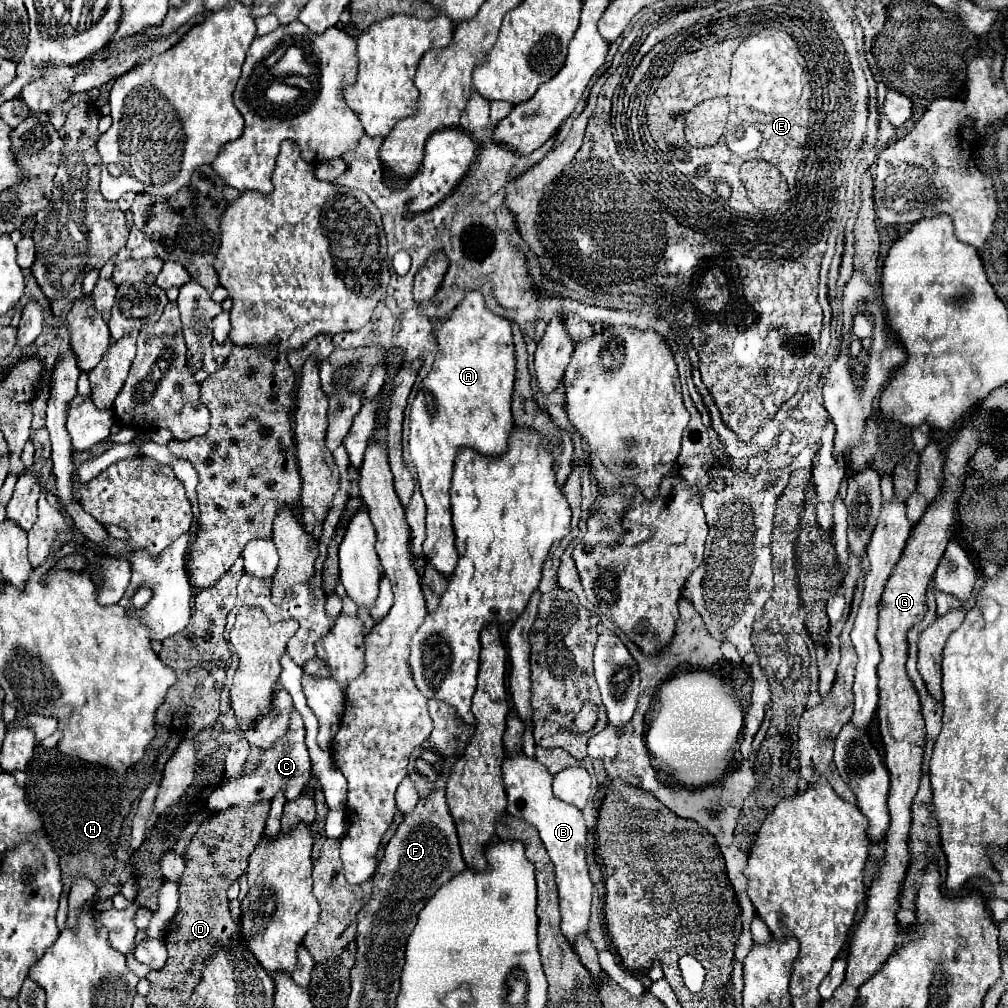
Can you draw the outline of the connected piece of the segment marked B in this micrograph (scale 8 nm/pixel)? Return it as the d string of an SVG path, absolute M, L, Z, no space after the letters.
M507 756L503 762L503 780L507 792L507 814L527 820L527 824L535 826L549 856L555 864L557 888L559 888L559 906L561 906L561 932L567 942L573 946L579 936L583 936L589 928L591 916L591 894L593 882L589 878L587 862L585 862L585 846L587 846L587 826L579 808L563 804L551 792L553 776L547 768L523 756Z

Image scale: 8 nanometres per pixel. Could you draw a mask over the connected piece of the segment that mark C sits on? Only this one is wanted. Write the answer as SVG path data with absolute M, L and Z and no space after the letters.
M297 712L291 714L291 726L285 736L281 736L269 750L261 752L261 764L251 774L245 774L239 780L227 780L217 790L213 790L207 806L211 810L227 810L231 806L251 806L257 802L271 802L277 792L285 792L287 800L295 800L307 790L315 788L315 780L311 776L311 762L305 748L305 726Z

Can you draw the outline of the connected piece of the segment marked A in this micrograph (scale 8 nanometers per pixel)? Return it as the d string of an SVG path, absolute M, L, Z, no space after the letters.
M479 290L467 292L463 302L453 310L447 320L433 320L437 326L437 342L439 352L435 356L431 372L423 378L421 388L411 404L411 434L409 434L409 450L417 470L417 480L421 494L427 504L427 538L423 542L423 556L431 562L431 566L443 574L451 576L457 566L457 548L455 548L455 532L451 524L451 502L449 488L453 476L455 456L461 448L471 448L483 456L501 456L507 452L507 442L513 430L513 414L511 414L511 394L515 384L515 346L513 346L513 330L511 324L487 312L483 306L483 294Z

